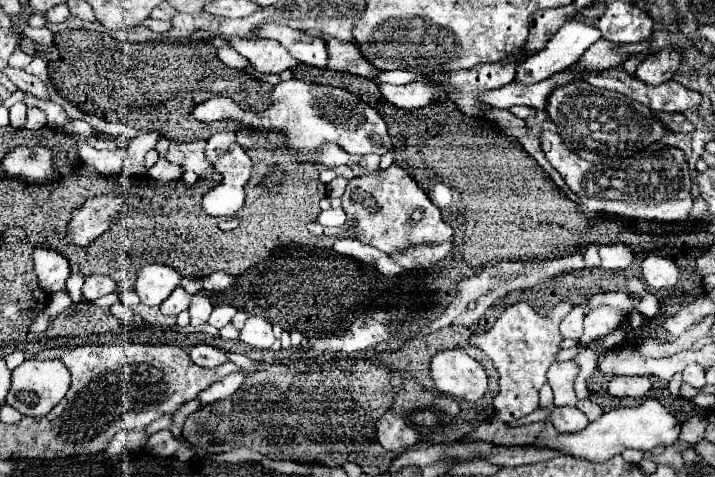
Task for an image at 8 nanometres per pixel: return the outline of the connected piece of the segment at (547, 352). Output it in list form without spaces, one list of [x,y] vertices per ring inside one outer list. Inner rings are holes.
[[[521,301],[521,303],[507,307],[503,315],[497,319],[497,323],[487,333],[471,335],[469,343],[473,347],[479,347],[483,353],[487,353],[499,373],[501,391],[497,395],[495,407],[498,411],[496,416],[502,422],[517,421],[533,413],[539,407],[539,389],[547,381],[545,373],[549,365],[555,361],[555,353],[559,351],[559,343],[563,341],[559,333],[559,321],[571,309],[573,309],[573,303],[559,301],[551,309],[549,315],[539,315],[533,311],[529,303]]]

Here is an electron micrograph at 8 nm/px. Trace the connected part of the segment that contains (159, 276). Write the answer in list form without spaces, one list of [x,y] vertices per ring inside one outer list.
[[[147,263],[137,271],[135,291],[141,297],[141,303],[157,307],[179,285],[179,281],[181,275],[173,267],[163,263]]]

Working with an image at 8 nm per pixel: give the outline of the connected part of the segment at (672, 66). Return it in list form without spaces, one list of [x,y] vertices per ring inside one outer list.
[[[667,47],[655,55],[651,53],[645,61],[641,61],[635,71],[635,77],[649,85],[665,83],[671,79],[671,75],[679,67],[679,63],[681,63],[681,53],[677,49]]]

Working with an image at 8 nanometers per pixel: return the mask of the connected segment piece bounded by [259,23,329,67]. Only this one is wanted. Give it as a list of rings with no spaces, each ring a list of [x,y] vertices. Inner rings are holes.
[[[263,23],[259,25],[259,35],[265,39],[275,39],[279,41],[291,57],[305,65],[313,67],[327,67],[329,53],[327,53],[327,43],[321,37],[313,37],[305,31],[295,31],[291,27],[283,27],[279,23]]]

